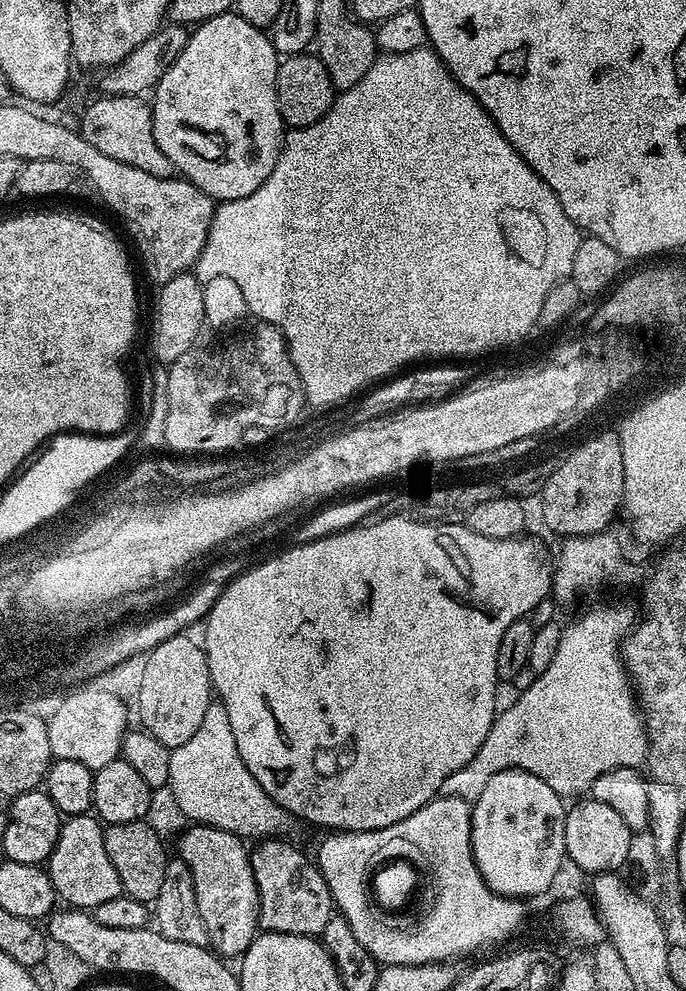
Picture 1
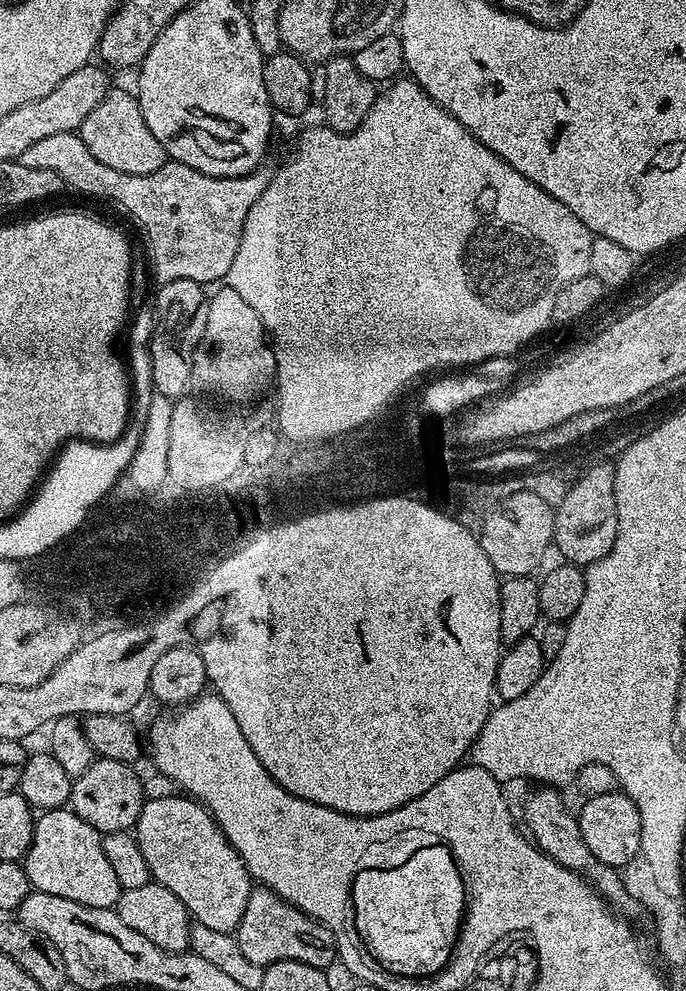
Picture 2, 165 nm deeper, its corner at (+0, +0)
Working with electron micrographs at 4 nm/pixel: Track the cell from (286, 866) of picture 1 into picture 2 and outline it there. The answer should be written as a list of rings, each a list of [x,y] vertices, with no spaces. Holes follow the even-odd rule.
[[[263,886],[253,887],[246,902],[246,910],[242,914],[242,922],[238,922],[234,935],[242,955],[263,969],[279,960],[289,960],[306,962],[306,966],[328,970],[338,960],[336,939],[325,924],[310,918]]]

